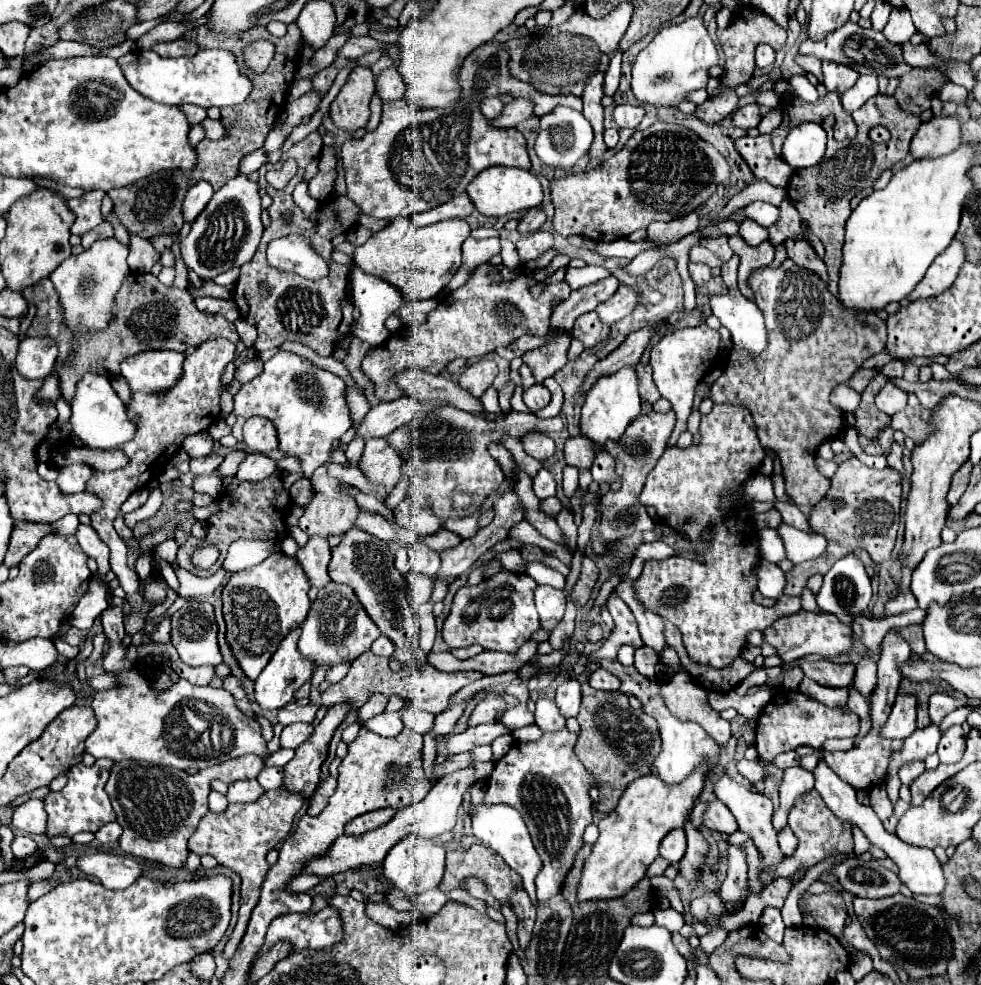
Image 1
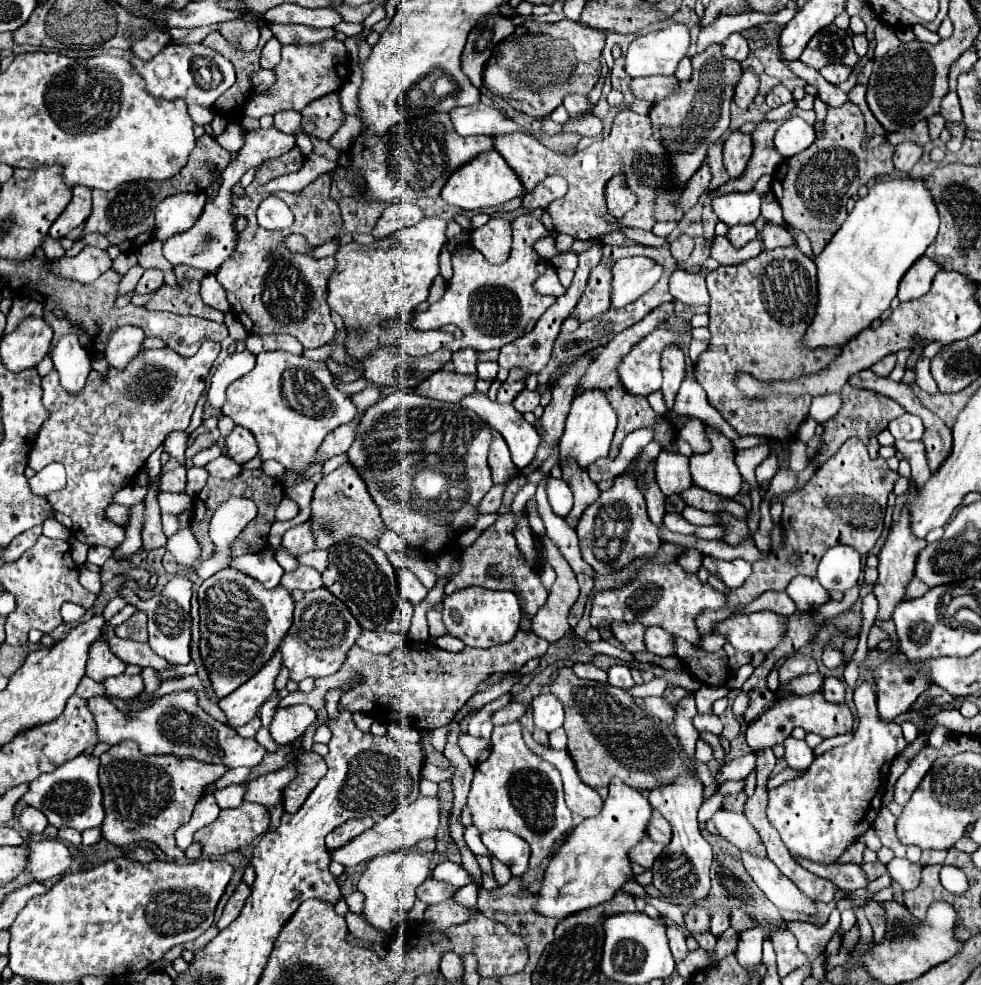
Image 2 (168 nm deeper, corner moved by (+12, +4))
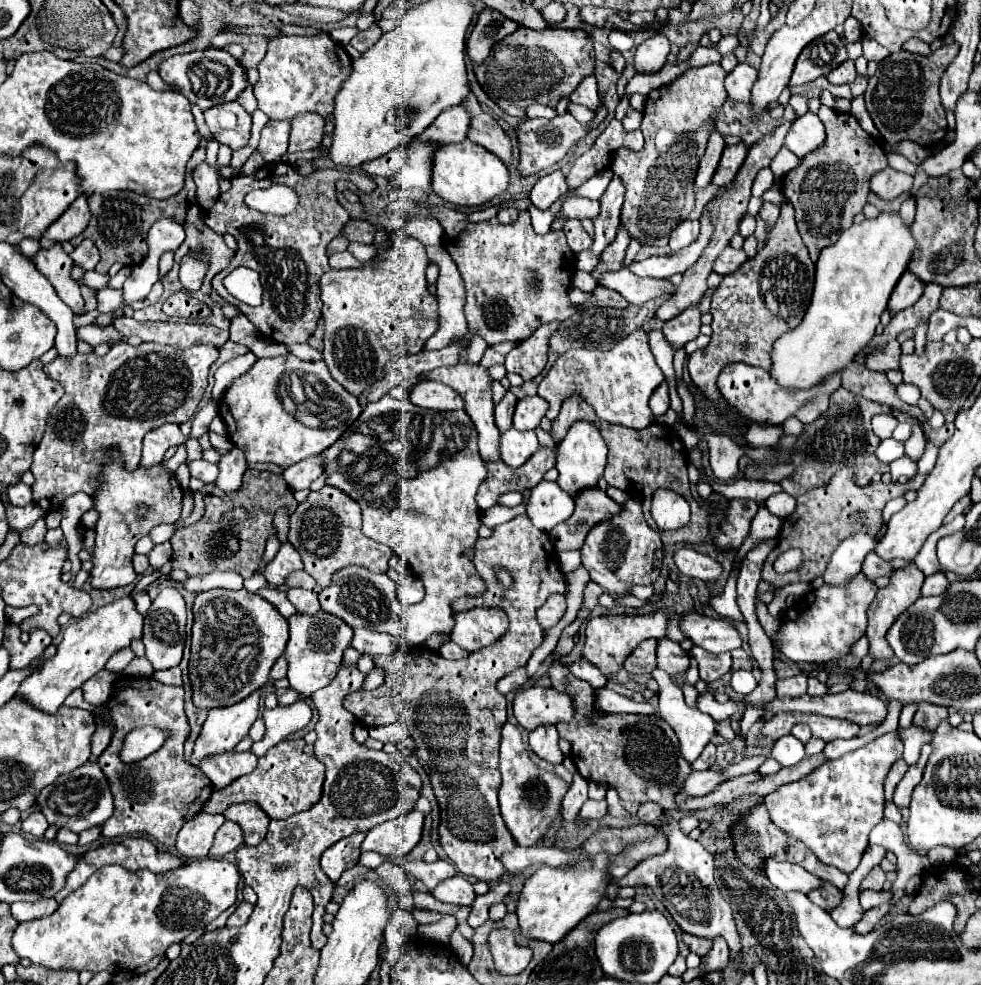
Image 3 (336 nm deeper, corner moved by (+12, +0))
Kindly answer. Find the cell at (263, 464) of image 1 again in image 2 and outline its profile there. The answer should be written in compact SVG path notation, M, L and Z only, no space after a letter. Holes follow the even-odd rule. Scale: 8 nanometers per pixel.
M220 455L216 461L210 461L204 467L212 477L220 477L220 479L234 479L240 475L240 465L234 463L230 457Z

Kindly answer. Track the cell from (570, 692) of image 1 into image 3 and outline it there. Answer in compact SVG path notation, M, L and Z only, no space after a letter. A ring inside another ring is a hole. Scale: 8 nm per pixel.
M540 725L530 731L530 749L546 759L548 763L562 763L564 755L558 747L558 731L556 725Z

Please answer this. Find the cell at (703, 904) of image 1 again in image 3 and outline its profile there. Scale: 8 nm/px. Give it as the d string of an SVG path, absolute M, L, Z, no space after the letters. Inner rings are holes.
M682 933L682 941L686 943L686 947L698 955L706 955L712 947L712 941L710 939L704 939L704 937L696 937L696 935L690 935L690 933Z

